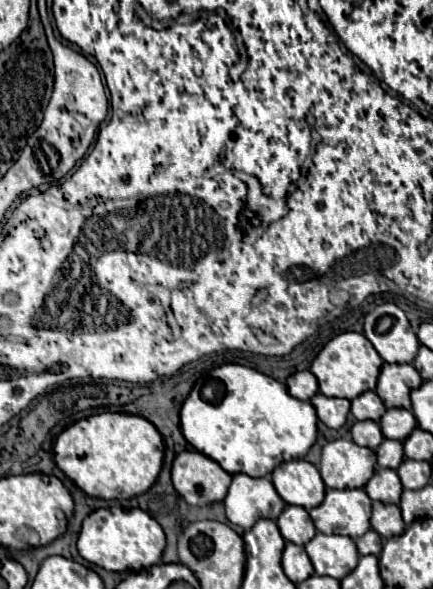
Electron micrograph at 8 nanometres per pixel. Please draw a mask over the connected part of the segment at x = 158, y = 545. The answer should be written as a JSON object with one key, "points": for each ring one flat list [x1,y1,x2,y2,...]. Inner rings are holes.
{"points":[[97,509,83,521,77,549,83,559,107,571,141,571,161,561,165,549,165,533,161,525,141,509]]}

